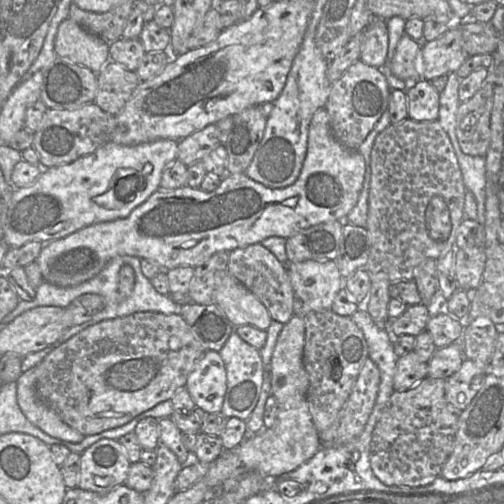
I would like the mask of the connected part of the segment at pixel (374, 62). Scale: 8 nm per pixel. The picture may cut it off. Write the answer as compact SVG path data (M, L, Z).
M372 19L363 31L360 60L372 67L385 64L388 52L388 30L386 20Z

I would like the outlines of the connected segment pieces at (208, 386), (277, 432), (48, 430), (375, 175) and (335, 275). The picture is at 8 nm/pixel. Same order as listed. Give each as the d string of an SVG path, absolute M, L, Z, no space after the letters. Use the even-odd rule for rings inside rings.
M205 351L188 375L185 388L197 408L209 414L221 412L227 389L227 374L218 352Z
M293 314L284 324L276 341L272 358L266 370L271 375L272 395L276 398L278 413L271 428L248 435L235 449L223 453L209 465L196 459L184 465L175 481L176 491L184 491L198 481L205 481L214 490L229 478L240 478L248 472L258 472L268 479L278 479L310 460L321 447L318 432L308 409L309 377L303 364L305 323L301 315Z
M38 366L21 373L17 384L17 401L25 417L47 435L71 443L80 443L84 435L67 425L36 393Z
M409 118L396 124L391 124L382 131L375 139L371 151L371 181L368 198L368 217L366 229L368 231L370 254L365 269L368 271L371 282L388 281L396 282L398 280L413 280L417 267L426 259L440 258L445 252L456 248L456 233L462 220L465 218L464 203L467 189L464 185L463 176L457 161L454 148L450 138L441 127L438 120L435 121L414 121Z
M335 260L288 263L287 272L295 296L310 310L331 309L344 280Z

